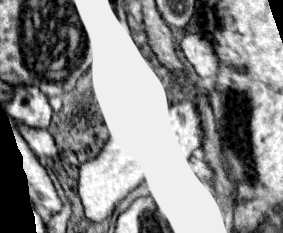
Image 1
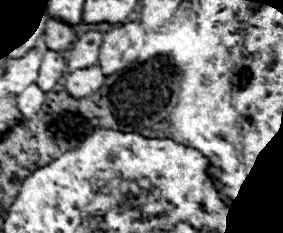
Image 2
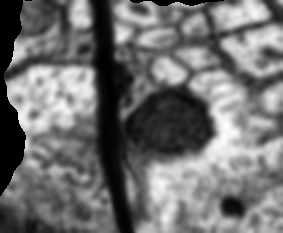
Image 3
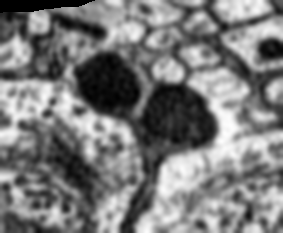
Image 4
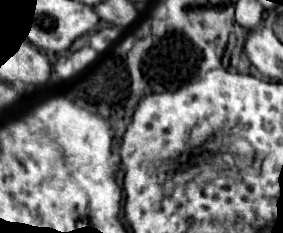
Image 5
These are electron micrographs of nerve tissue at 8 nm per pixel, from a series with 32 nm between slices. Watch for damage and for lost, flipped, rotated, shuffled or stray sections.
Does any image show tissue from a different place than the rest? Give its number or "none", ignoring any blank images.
1

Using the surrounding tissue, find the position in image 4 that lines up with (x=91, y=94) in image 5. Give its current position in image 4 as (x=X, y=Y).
(x=181, y=130)

